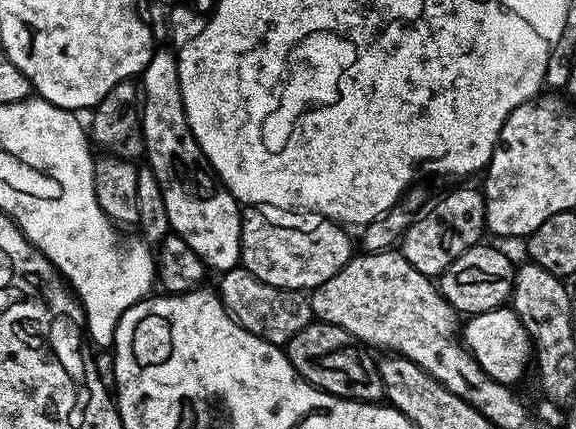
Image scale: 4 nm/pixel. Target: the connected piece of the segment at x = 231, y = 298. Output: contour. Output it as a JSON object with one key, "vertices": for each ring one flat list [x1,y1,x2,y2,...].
{"vertices":[[237,268,223,271,219,275,218,293,224,306,239,326,246,328,254,336,264,338,275,346,283,347,302,328,314,321,312,303,307,293,298,290,274,288,262,280,258,280,249,270]]}

